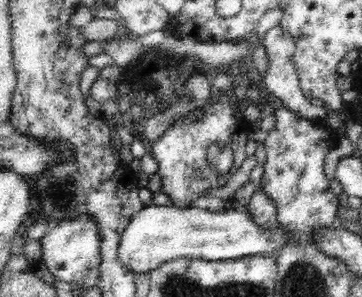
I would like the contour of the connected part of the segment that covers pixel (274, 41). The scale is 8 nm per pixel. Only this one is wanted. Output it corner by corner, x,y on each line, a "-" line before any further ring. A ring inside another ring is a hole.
278,25
268,30
263,39
263,46
269,60
267,72
263,78
263,88
272,92
278,100
282,101
283,106
290,112
297,114
302,119
323,121
327,118
327,112
324,106
319,107
310,103
301,86
292,62
292,53
295,50
294,39
288,32
281,29

